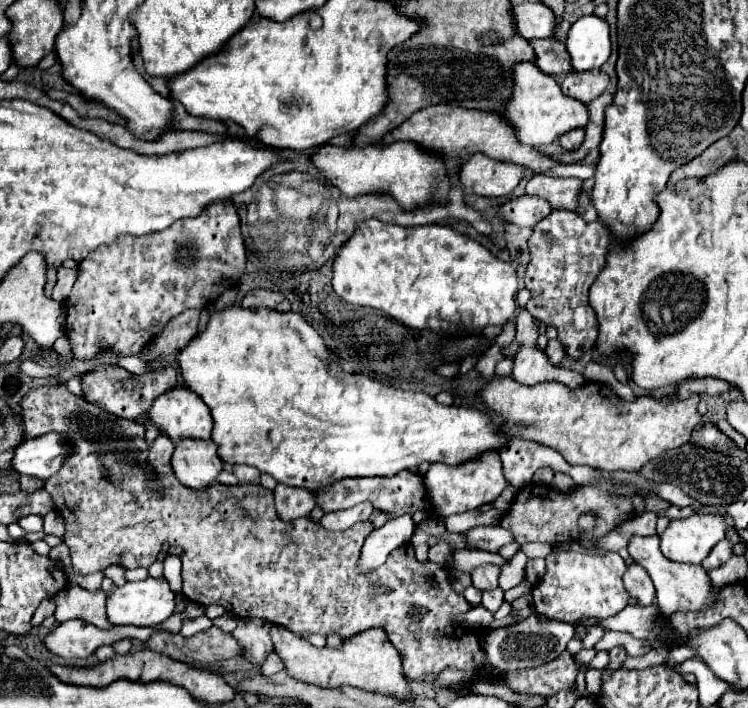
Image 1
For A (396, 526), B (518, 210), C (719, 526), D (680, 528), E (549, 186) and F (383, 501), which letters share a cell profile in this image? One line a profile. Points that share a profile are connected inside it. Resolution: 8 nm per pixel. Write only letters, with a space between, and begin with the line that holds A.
A
B
C D
E
F

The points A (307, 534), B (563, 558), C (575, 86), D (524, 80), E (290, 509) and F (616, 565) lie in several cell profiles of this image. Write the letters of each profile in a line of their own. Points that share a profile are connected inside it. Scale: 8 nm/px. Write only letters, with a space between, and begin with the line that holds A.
A
B F
C
D
E

